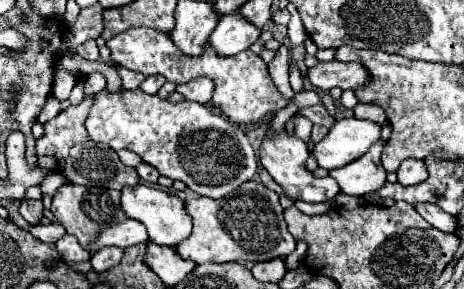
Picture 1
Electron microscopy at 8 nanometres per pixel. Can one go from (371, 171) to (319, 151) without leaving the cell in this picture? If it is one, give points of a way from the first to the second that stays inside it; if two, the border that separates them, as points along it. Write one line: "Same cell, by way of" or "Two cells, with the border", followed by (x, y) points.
Two cells, with the border (329, 171), (344, 167), (363, 156), (375, 143), (381, 140), (382, 126)

